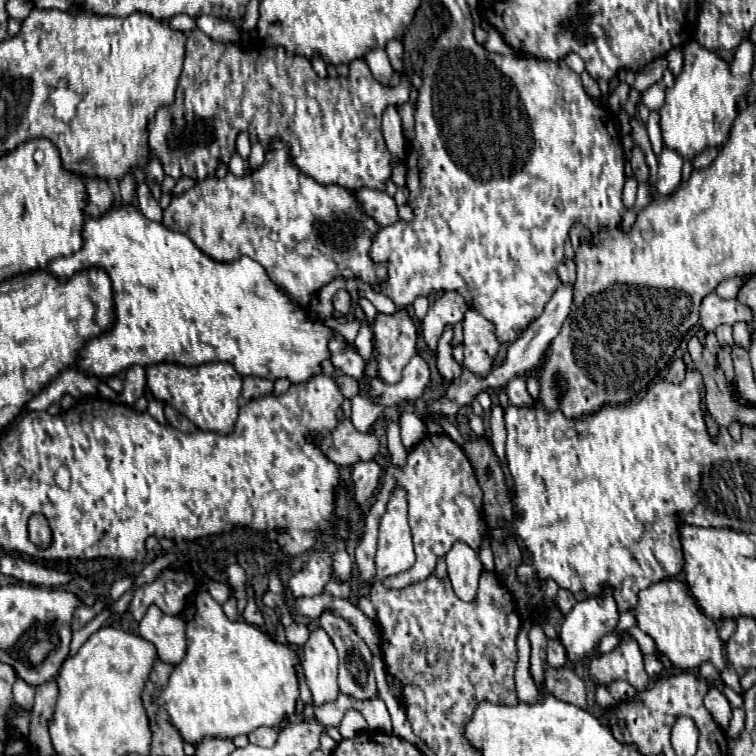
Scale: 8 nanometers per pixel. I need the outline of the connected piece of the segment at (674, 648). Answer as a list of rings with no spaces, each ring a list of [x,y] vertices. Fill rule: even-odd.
[[[661,580],[653,584],[653,588],[641,592],[635,614],[639,628],[655,640],[657,650],[663,652],[677,668],[693,670],[703,662],[711,662],[715,670],[721,672],[727,666],[727,650],[725,650],[725,642],[719,638],[719,628],[697,606],[685,582]]]

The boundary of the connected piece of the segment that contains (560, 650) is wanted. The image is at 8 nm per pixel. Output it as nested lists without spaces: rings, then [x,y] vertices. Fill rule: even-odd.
[[[559,638],[549,640],[549,646],[547,646],[547,662],[553,668],[561,668],[561,666],[567,664],[567,654],[565,654],[565,648],[563,648],[563,644],[561,644]]]

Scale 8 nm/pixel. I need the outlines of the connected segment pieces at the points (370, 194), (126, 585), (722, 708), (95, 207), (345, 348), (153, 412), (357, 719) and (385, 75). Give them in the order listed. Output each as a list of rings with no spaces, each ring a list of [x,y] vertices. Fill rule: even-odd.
[[[363,188],[363,190],[357,192],[357,200],[363,204],[365,212],[371,218],[375,218],[375,222],[379,226],[389,226],[389,224],[399,222],[397,204],[387,192],[377,192],[377,190]]]
[[[123,578],[123,580],[117,580],[113,586],[111,586],[111,600],[117,600],[119,596],[123,596],[133,584],[131,578]]]
[[[715,686],[709,688],[709,692],[707,692],[707,696],[705,696],[705,708],[709,710],[709,714],[713,716],[713,720],[715,720],[723,730],[729,726],[731,706],[729,706],[725,694],[723,694],[719,688],[715,688]]]
[[[91,178],[85,182],[85,186],[87,186],[87,208],[85,208],[87,216],[97,218],[97,216],[105,214],[115,200],[113,190],[109,188],[107,180]]]
[[[337,334],[329,342],[329,348],[333,352],[331,362],[335,364],[335,372],[337,374],[347,374],[347,376],[353,376],[357,380],[365,374],[365,362],[363,362],[363,358],[355,352],[355,348],[343,336]]]
[[[155,399],[149,401],[147,412],[160,424],[166,424],[163,404]]]
[[[349,710],[339,724],[339,732],[341,732],[343,740],[353,738],[357,732],[363,732],[363,730],[367,730],[367,722],[365,722],[363,714],[357,710]]]
[[[373,50],[365,56],[373,76],[383,84],[383,86],[389,86],[389,80],[391,80],[391,74],[393,74],[393,68],[389,64],[389,58],[385,54],[385,50]]]

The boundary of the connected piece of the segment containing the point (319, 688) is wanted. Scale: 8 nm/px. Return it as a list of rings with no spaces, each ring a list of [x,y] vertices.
[[[323,628],[311,630],[309,640],[303,646],[303,672],[311,688],[315,706],[323,702],[335,702],[337,692],[337,650]]]

